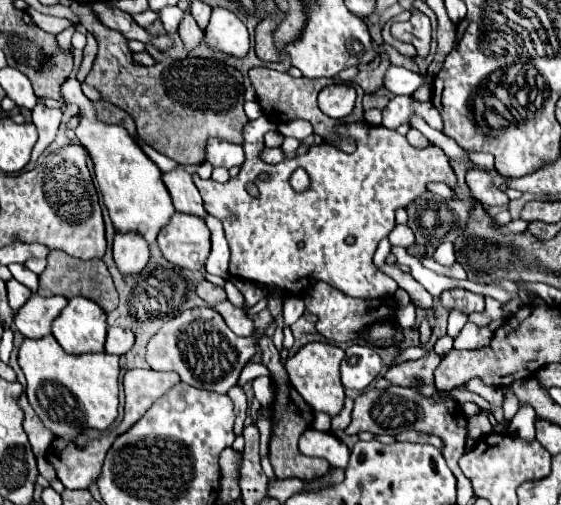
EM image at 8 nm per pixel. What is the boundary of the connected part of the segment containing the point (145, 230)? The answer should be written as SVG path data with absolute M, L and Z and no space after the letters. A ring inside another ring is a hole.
M69 78L63 83L61 94L61 101L45 98L43 102L50 108L62 108L68 103L75 103L81 109L79 127L75 129L75 135L93 161L93 171L103 195L103 203L109 211L115 229L141 233L149 245L155 245L155 237L159 229L175 213L171 197L161 181L159 167L137 147L137 143L131 139L125 127L109 125L97 119L93 103L85 97L81 90L81 83L76 78Z

